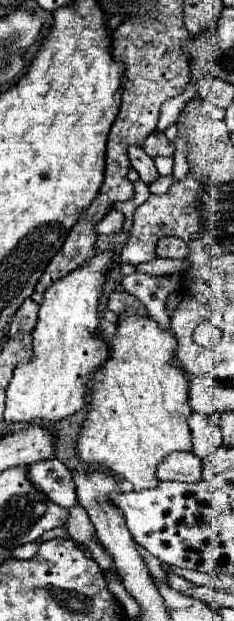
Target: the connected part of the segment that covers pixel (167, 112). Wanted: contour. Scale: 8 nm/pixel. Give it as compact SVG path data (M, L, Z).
M191 82L180 95L171 98L161 106L161 112L157 124L157 130L164 132L169 126L176 124L179 112L183 110L185 103L190 101L197 93L197 84Z

